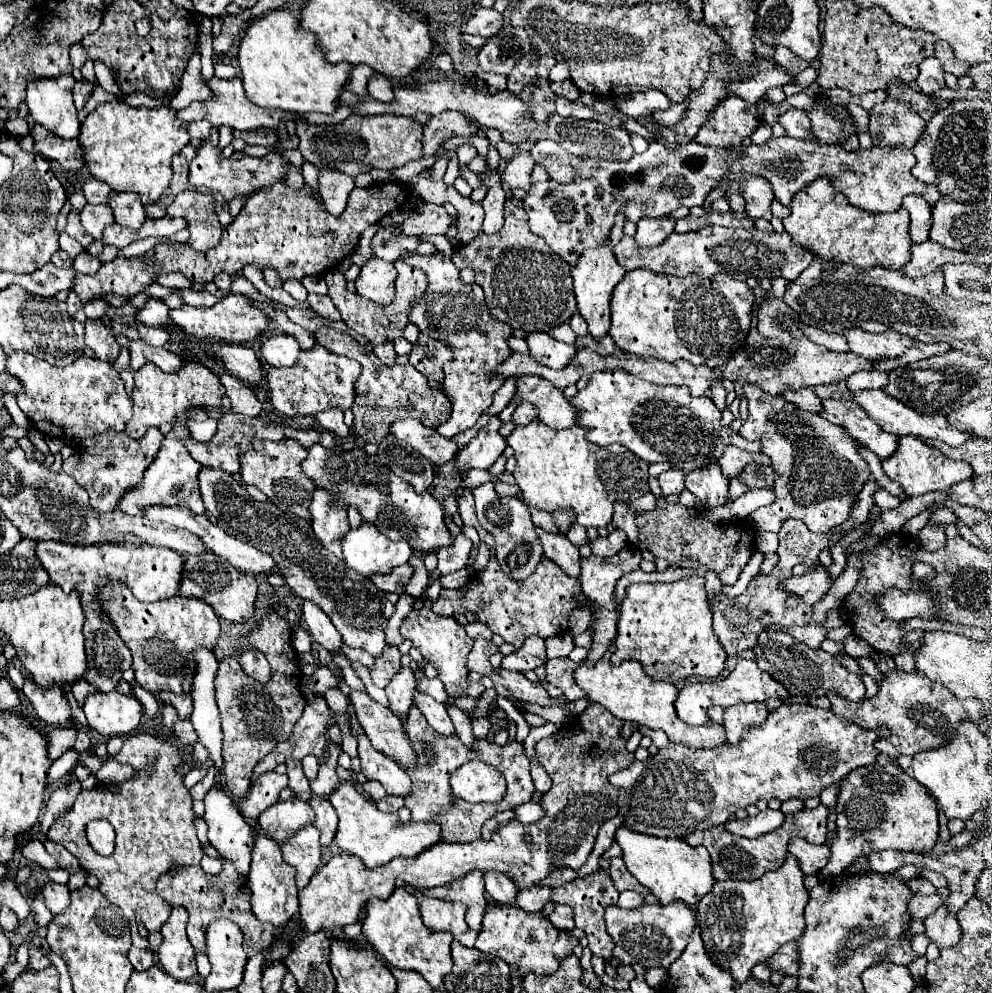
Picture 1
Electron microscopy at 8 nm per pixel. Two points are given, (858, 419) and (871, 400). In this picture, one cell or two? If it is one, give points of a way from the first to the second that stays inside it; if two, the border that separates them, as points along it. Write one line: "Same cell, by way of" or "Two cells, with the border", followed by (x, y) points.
Two cells, with the border (854, 400), (858, 406), (866, 410), (876, 424), (882, 427), (882, 430), (890, 434), (897, 434), (899, 437)

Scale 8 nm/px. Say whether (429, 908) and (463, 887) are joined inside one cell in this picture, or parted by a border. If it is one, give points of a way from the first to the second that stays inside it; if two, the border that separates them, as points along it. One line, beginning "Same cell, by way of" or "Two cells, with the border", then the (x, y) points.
Two cells, with the border (419, 889), (422, 894), (430, 898), (465, 904), (467, 906), (466, 922), (479, 933)

